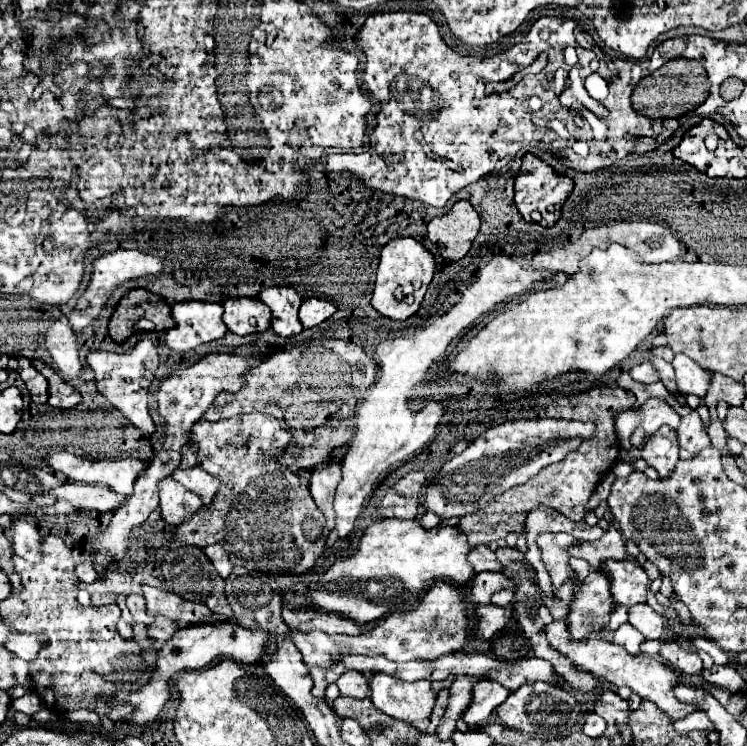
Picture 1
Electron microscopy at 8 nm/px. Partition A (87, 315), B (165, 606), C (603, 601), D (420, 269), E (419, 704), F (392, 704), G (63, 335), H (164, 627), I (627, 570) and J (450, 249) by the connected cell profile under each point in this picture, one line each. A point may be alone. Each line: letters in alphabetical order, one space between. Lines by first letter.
A
B
C
D
E F
G
H
I
J

